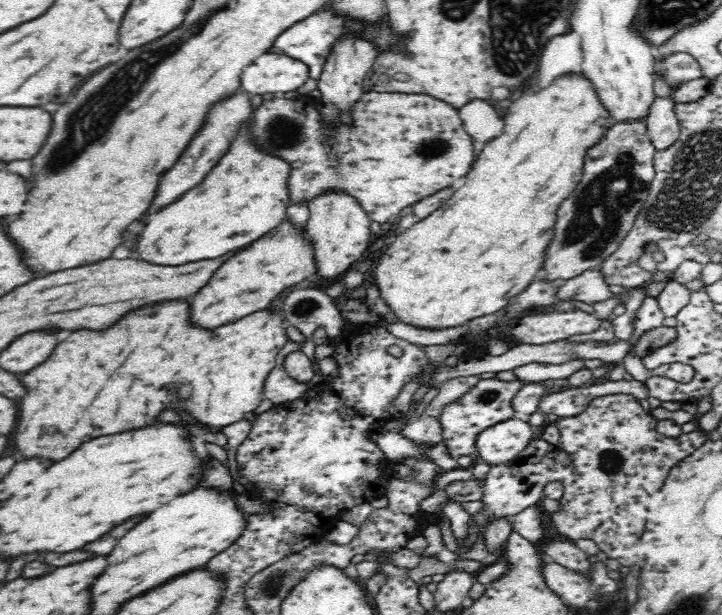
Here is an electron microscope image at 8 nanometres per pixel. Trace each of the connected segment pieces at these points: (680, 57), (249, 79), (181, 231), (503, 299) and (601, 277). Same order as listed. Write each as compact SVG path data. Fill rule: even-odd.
M676 52L668 56L666 60L656 58L654 74L661 70L665 74L666 80L670 83L670 88L678 83L684 84L688 80L696 80L702 76L699 62L686 52Z
M266 54L242 72L242 86L252 94L298 90L308 80L306 64L290 56Z
M254 116L241 124L236 138L204 182L148 220L138 244L140 258L166 266L218 258L258 240L286 220L286 210L292 204L288 192L290 164L256 144Z
M576 72L562 74L562 76L554 78L548 86L538 88L538 90L532 84L526 86L520 92L518 100L510 102L510 106L506 108L506 114L504 114L504 132L500 136L496 136L494 140L488 140L488 144L478 154L478 160L474 162L474 166L471 169L472 172L466 176L465 184L462 184L458 190L453 192L450 200L446 204L442 204L442 208L438 208L428 218L416 222L412 228L408 229L408 232L403 232L400 233L400 236L396 236L396 239L381 256L378 266L376 266L376 284L380 287L380 293L386 299L386 303L398 315L398 319L404 321L404 323L428 328L464 325L467 320L474 317L495 313L498 309L508 304L509 298L517 296L530 283L538 279L542 268L545 266L546 250L548 250L548 246L550 246L550 242L554 238L554 226L556 226L556 220L558 220L558 210L570 197L570 194L574 192L576 185L582 180L585 159L589 151L601 144L601 141L606 137L606 132L616 122L616 117L612 115L612 111L608 111L604 107L602 99L598 96L598 91L594 89L594 83L584 74L582 76L576 74Z
M602 266L590 268L580 276L565 280L558 289L557 295L563 299L581 300L591 305L600 300L614 298L607 277L601 268Z

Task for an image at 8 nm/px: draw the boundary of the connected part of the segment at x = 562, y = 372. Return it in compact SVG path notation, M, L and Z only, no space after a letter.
M576 358L576 360L564 362L564 364L523 364L522 366L513 368L512 372L518 380L533 383L550 379L567 379L574 372L582 370L582 368L585 368L584 360Z

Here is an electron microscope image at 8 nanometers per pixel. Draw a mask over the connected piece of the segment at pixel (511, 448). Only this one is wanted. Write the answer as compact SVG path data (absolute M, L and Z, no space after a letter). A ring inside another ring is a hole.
M504 420L478 434L475 446L479 462L506 464L520 455L536 436L532 426L522 420Z

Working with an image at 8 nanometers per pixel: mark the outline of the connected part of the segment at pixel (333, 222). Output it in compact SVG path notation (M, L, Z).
M326 190L310 200L310 216L307 220L306 231L312 237L312 243L316 247L316 265L319 266L319 274L324 278L340 278L344 272L351 269L352 262L356 262L364 250L370 244L372 230L370 229L370 216L362 208L362 204L346 190Z

